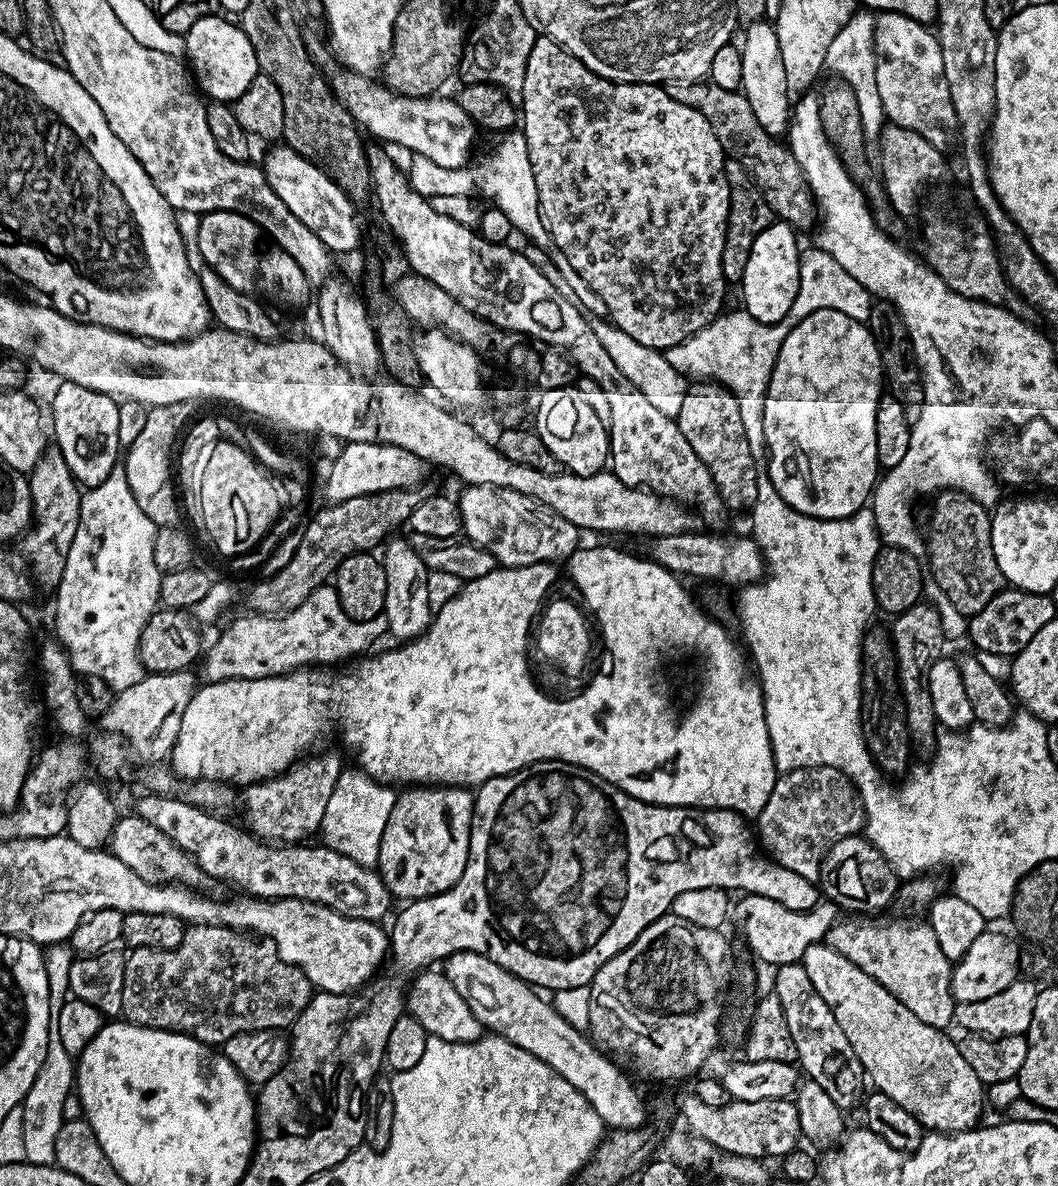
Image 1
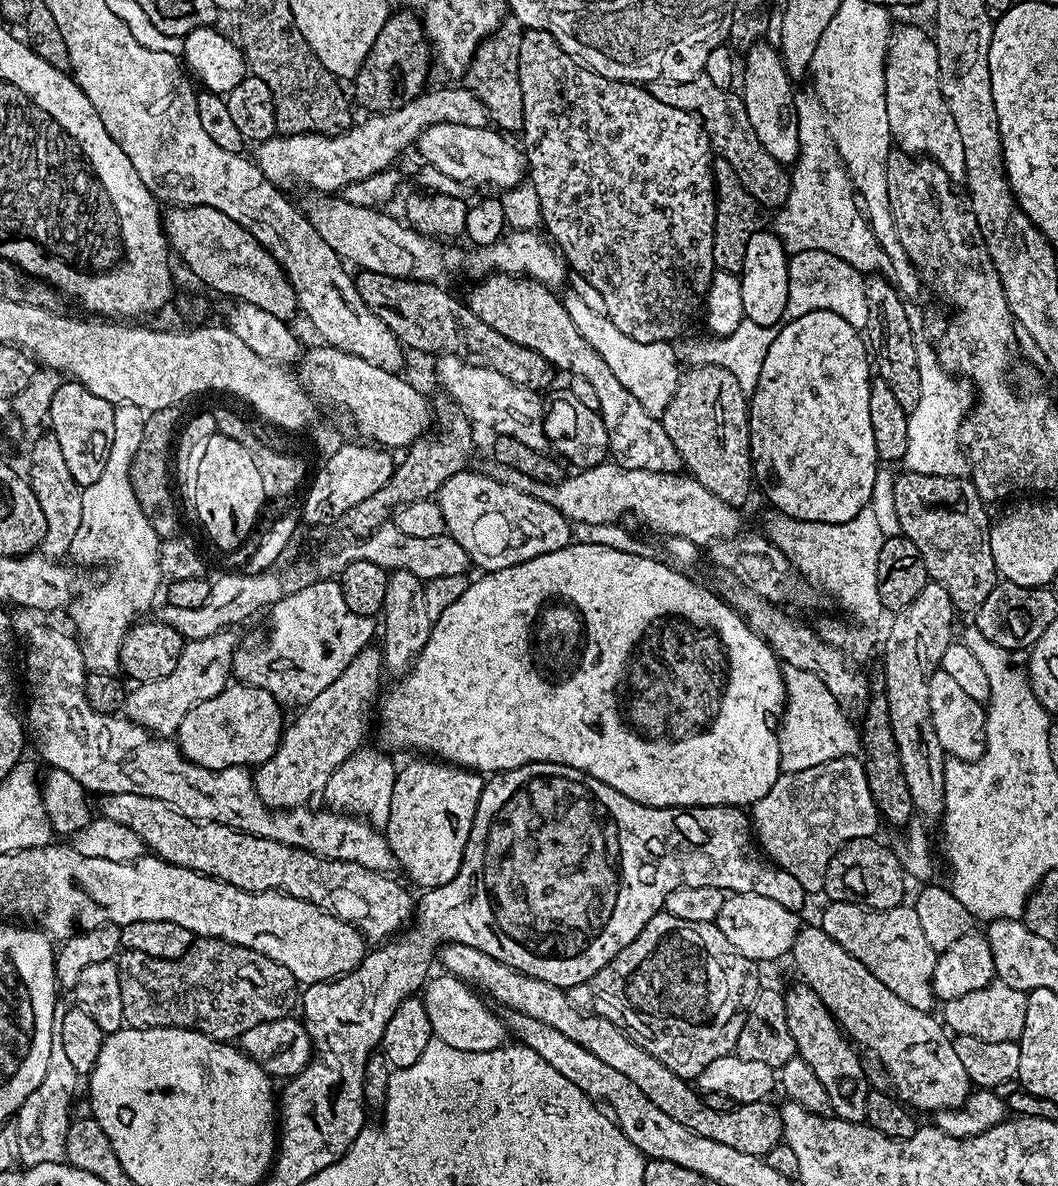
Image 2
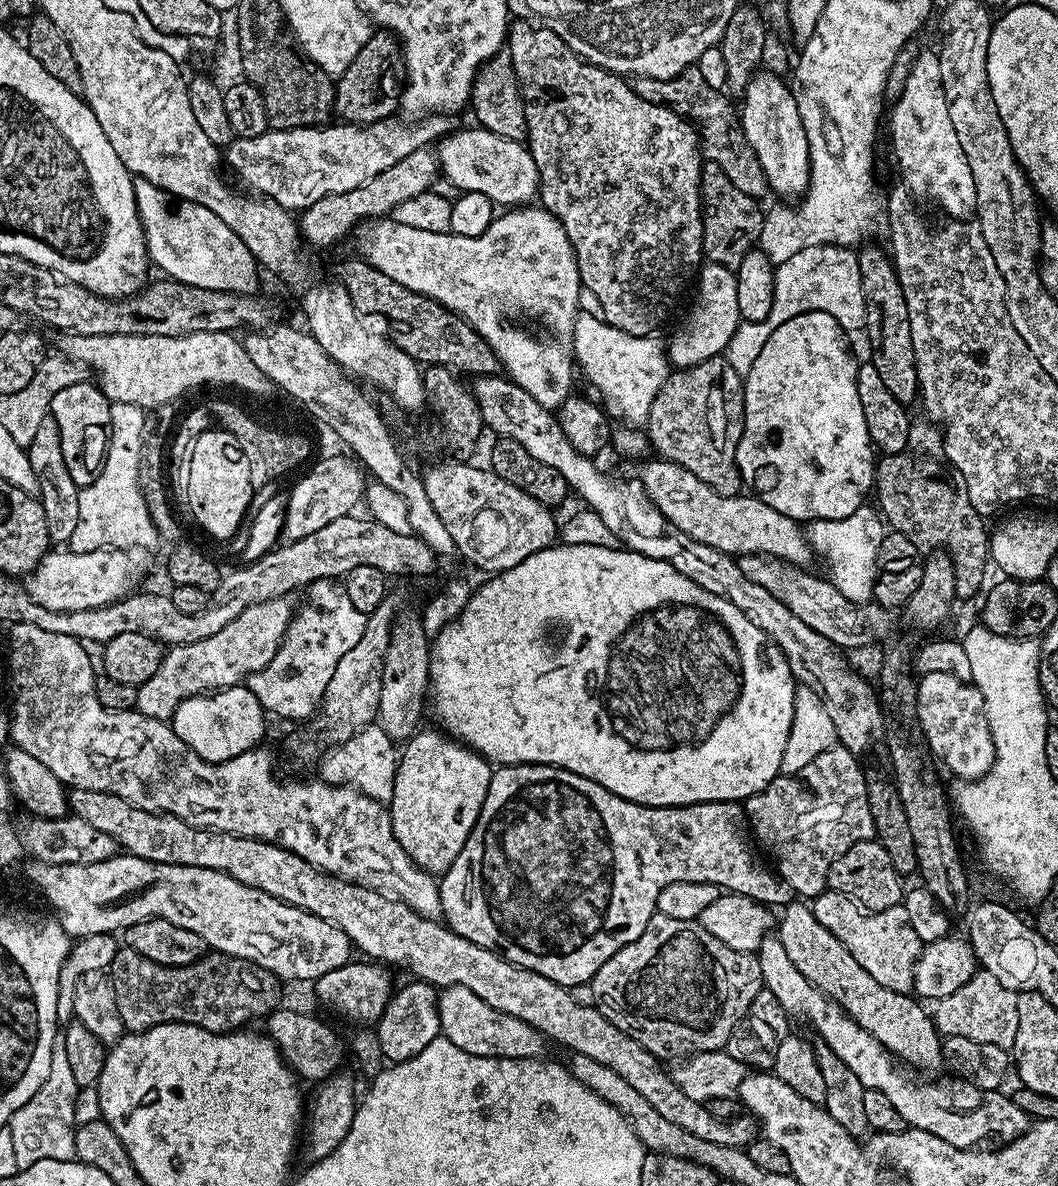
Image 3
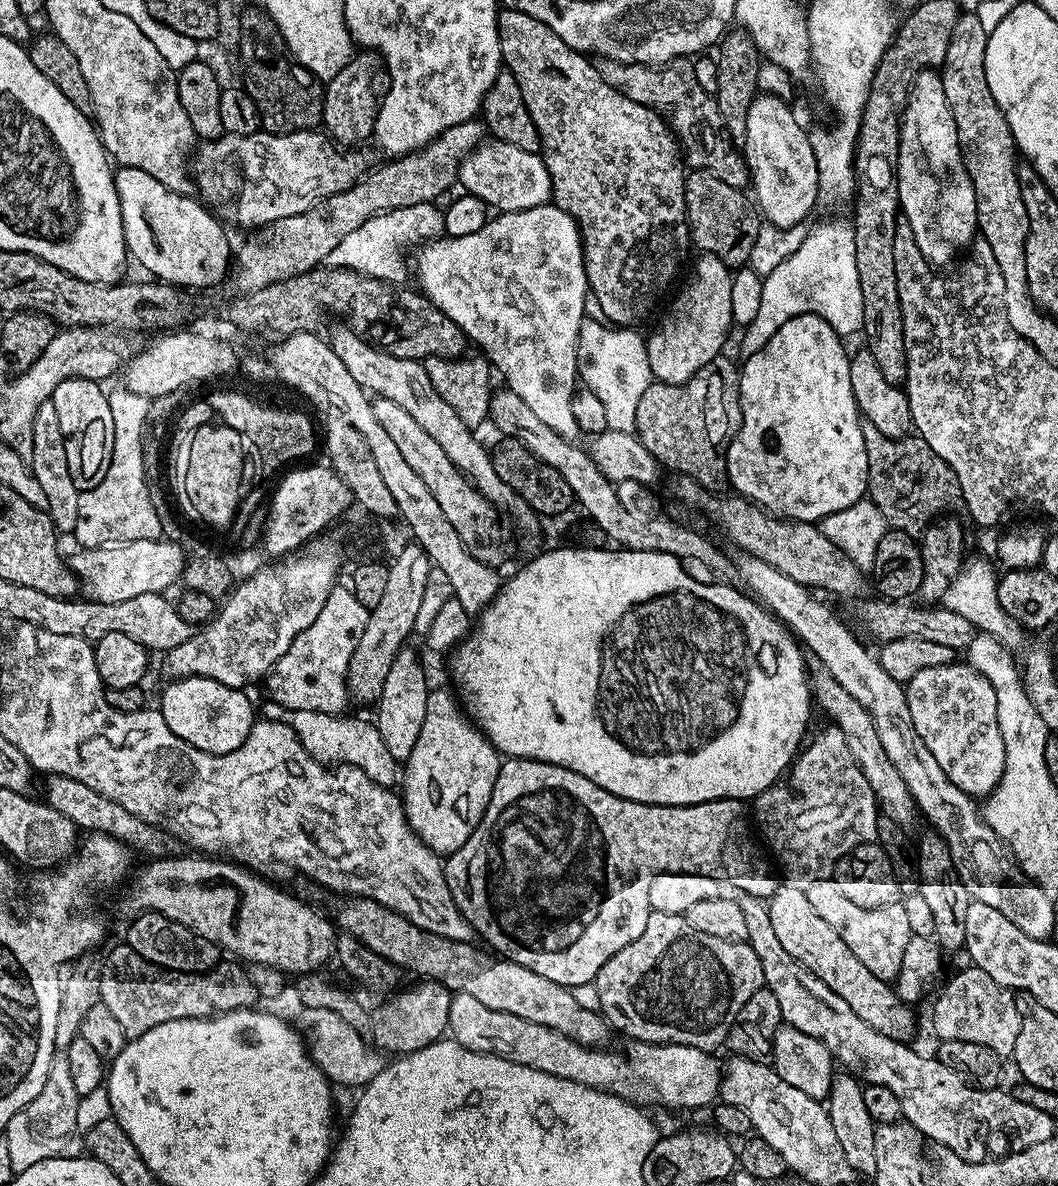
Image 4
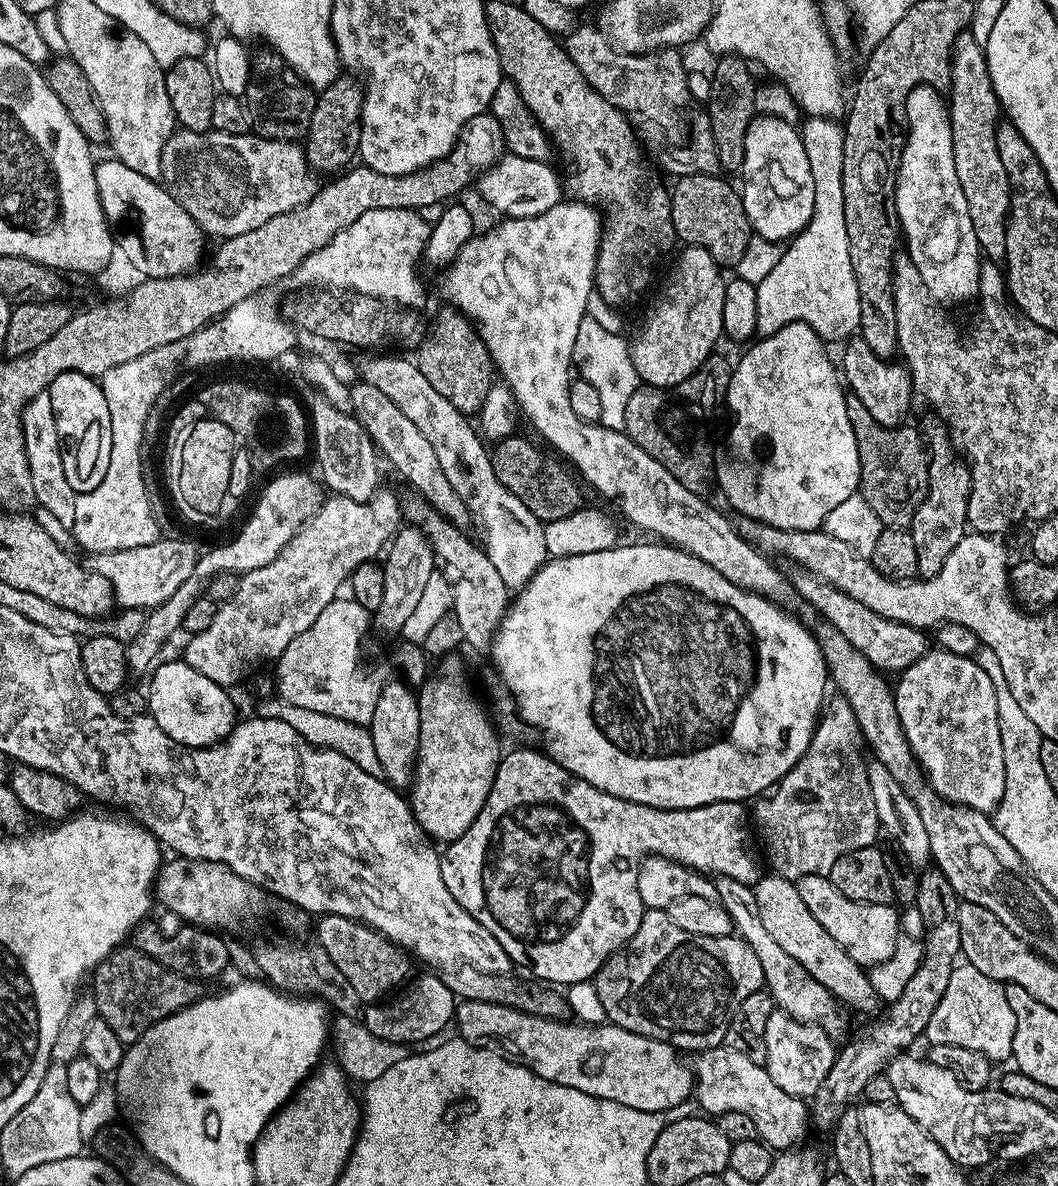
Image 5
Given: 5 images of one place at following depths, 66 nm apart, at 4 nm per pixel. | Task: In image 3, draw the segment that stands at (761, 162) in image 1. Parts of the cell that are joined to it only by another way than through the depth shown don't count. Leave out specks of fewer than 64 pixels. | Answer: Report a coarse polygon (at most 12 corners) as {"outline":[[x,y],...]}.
{"outline":[[698,66],[641,76],[642,98],[698,129],[703,159],[742,194],[769,195],[737,105]]}

